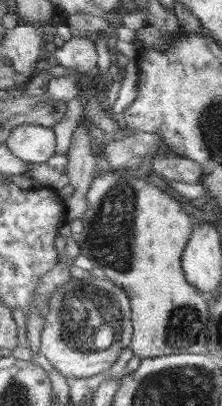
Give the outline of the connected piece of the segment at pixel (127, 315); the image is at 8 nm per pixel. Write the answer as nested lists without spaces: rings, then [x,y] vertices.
[[[100,277],[73,278],[70,282],[60,285],[49,299],[43,336],[41,337],[41,353],[66,379],[68,377],[84,379],[84,377],[100,375],[120,359],[120,355],[126,347],[130,347],[134,331],[133,311],[130,297],[123,290],[113,281]]]

